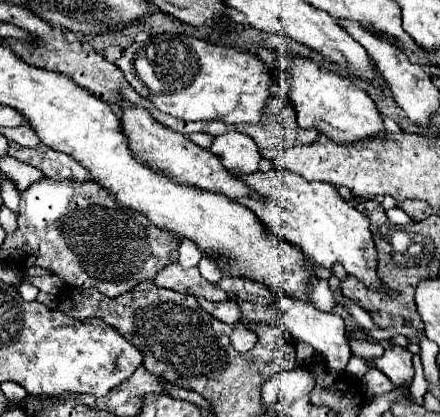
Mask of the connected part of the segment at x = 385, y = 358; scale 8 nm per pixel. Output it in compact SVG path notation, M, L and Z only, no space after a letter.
M388 347L382 357L378 357L376 367L396 385L412 381L414 367L412 367L412 353L406 347Z

